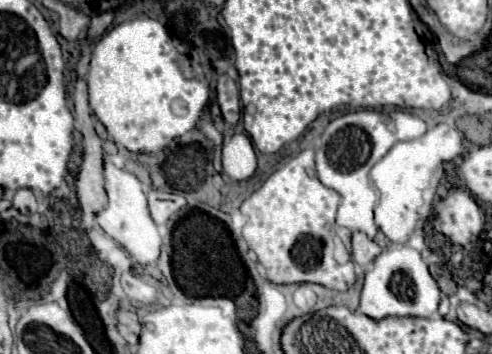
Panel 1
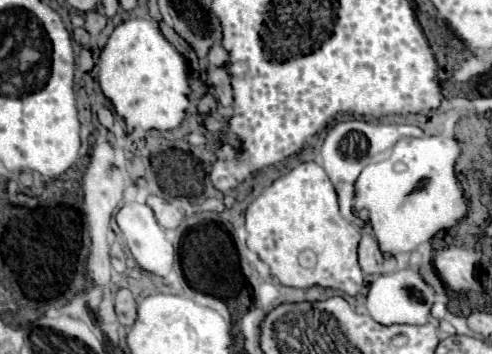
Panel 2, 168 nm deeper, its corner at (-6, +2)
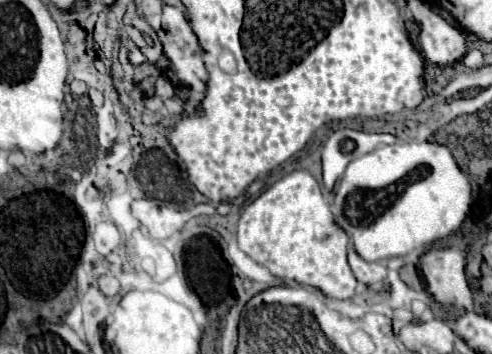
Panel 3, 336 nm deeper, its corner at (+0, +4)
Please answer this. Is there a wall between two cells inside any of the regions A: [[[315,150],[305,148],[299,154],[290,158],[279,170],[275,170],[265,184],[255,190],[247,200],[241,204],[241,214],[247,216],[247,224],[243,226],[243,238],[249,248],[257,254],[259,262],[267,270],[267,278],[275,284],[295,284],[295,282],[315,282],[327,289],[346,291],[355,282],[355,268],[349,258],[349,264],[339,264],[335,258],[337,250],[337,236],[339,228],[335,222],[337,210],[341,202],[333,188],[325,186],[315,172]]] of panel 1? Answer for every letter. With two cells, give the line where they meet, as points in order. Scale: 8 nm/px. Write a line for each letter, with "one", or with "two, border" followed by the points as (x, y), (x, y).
A: one

